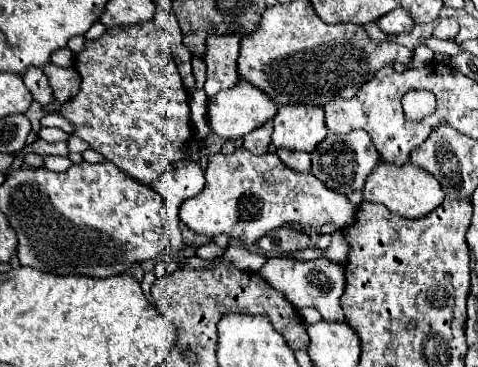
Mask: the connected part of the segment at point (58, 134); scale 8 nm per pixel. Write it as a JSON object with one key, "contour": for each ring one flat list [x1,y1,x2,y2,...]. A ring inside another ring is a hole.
{"contour":[[43,127,39,131,39,137,45,139,47,143,57,143,57,141,67,141,69,139,69,135,59,127]]}

